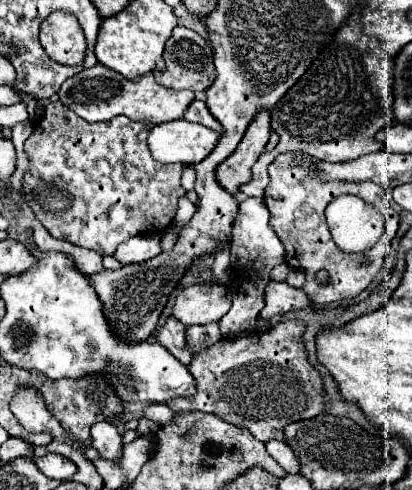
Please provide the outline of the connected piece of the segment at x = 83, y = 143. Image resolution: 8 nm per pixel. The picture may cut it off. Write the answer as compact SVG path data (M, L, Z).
M52 101L44 107L42 117L34 123L32 135L24 143L24 149L30 157L30 169L24 175L24 187L30 189L40 181L50 181L58 187L64 187L64 191L72 195L74 203L64 215L60 215L60 219L42 213L36 215L36 219L40 219L40 223L50 231L52 237L94 249L100 255L114 255L116 247L130 237L172 225L178 209L178 199L186 195L180 185L182 165L156 163L148 149L148 131L150 125L132 121L128 117L116 117L108 123L88 123L68 111L60 101Z

